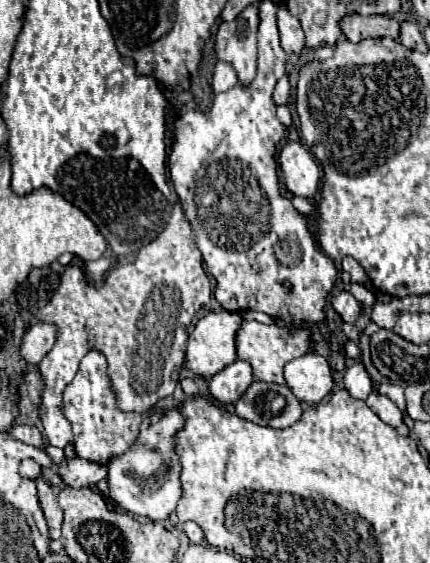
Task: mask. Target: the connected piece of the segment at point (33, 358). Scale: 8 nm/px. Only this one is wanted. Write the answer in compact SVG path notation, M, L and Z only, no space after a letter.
M44 322L32 324L22 338L20 358L26 364L36 366L50 352L50 348L54 346L54 340L56 340L56 330L52 324L44 324Z

